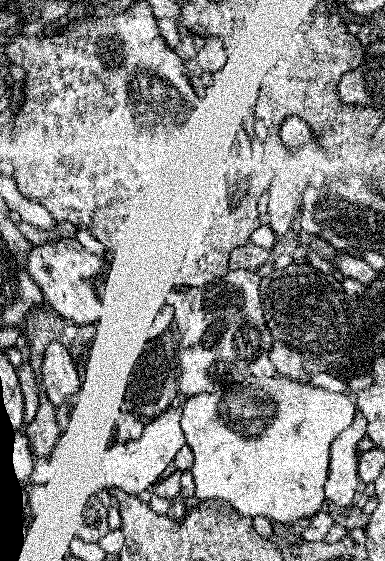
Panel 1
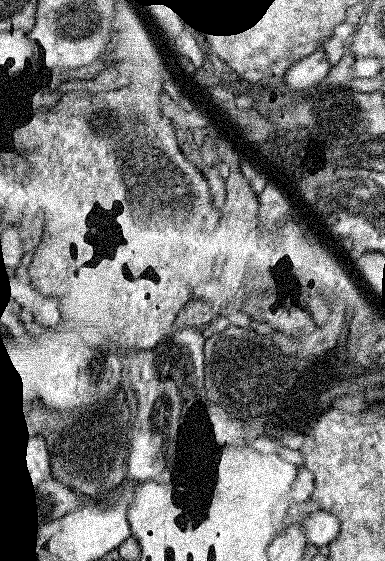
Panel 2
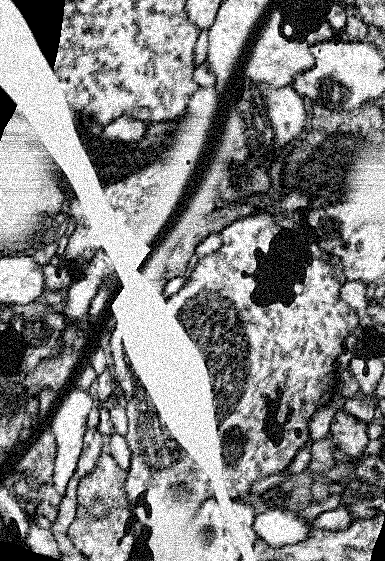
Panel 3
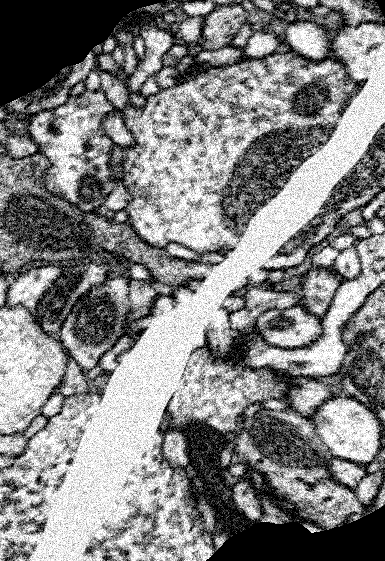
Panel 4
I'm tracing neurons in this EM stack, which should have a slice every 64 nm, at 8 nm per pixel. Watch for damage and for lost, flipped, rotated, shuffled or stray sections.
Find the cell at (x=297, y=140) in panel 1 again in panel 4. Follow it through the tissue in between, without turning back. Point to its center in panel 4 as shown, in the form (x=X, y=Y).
(x=346, y=265)

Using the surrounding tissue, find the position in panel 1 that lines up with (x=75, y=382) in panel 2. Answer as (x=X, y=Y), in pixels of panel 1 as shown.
(x=84, y=289)

